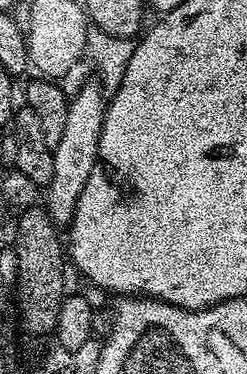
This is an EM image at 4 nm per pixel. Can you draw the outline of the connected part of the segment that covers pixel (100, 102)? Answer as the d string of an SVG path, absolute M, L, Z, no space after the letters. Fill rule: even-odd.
M90 81L72 94L67 109L67 125L63 128L63 137L59 137L59 145L51 149L53 172L49 186L43 191L43 206L54 224L68 225L73 222L79 193L83 193L83 185L87 185L87 177L91 177L91 169L95 169L101 126L105 120L107 106L106 96L101 96L101 91L103 92L103 87L100 82Z

